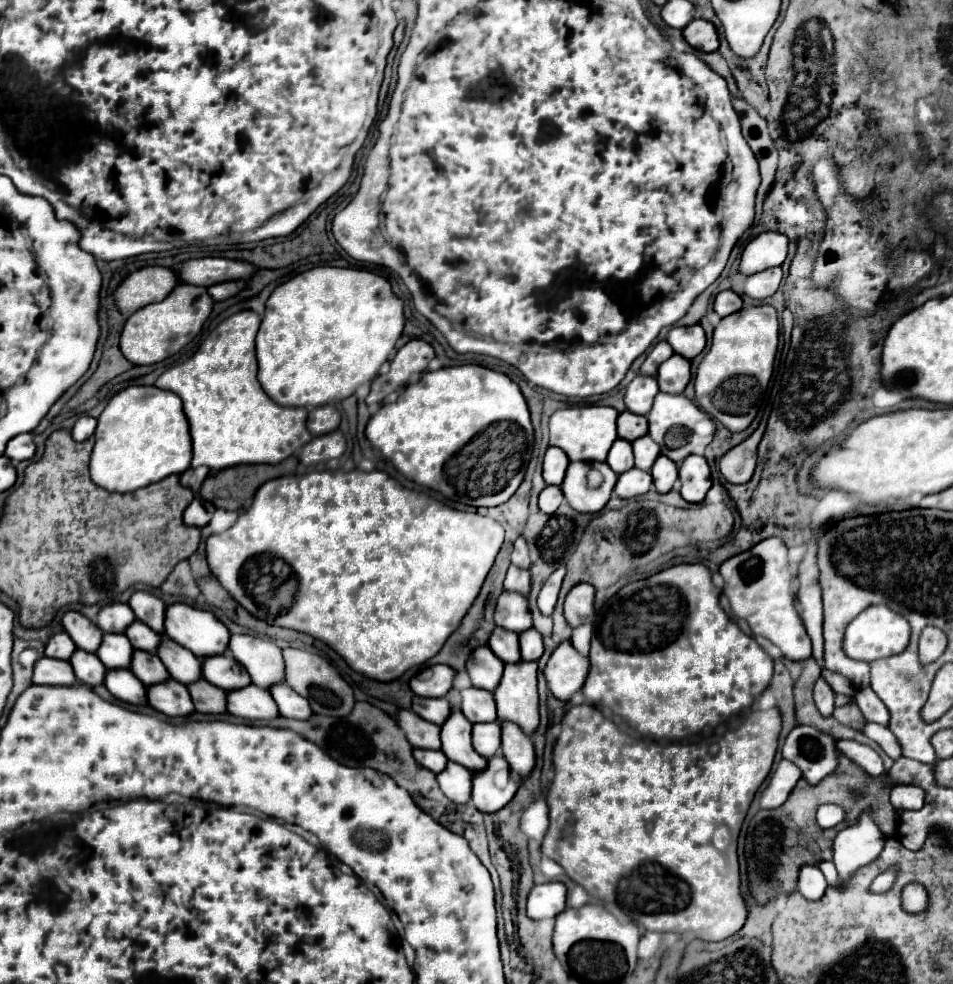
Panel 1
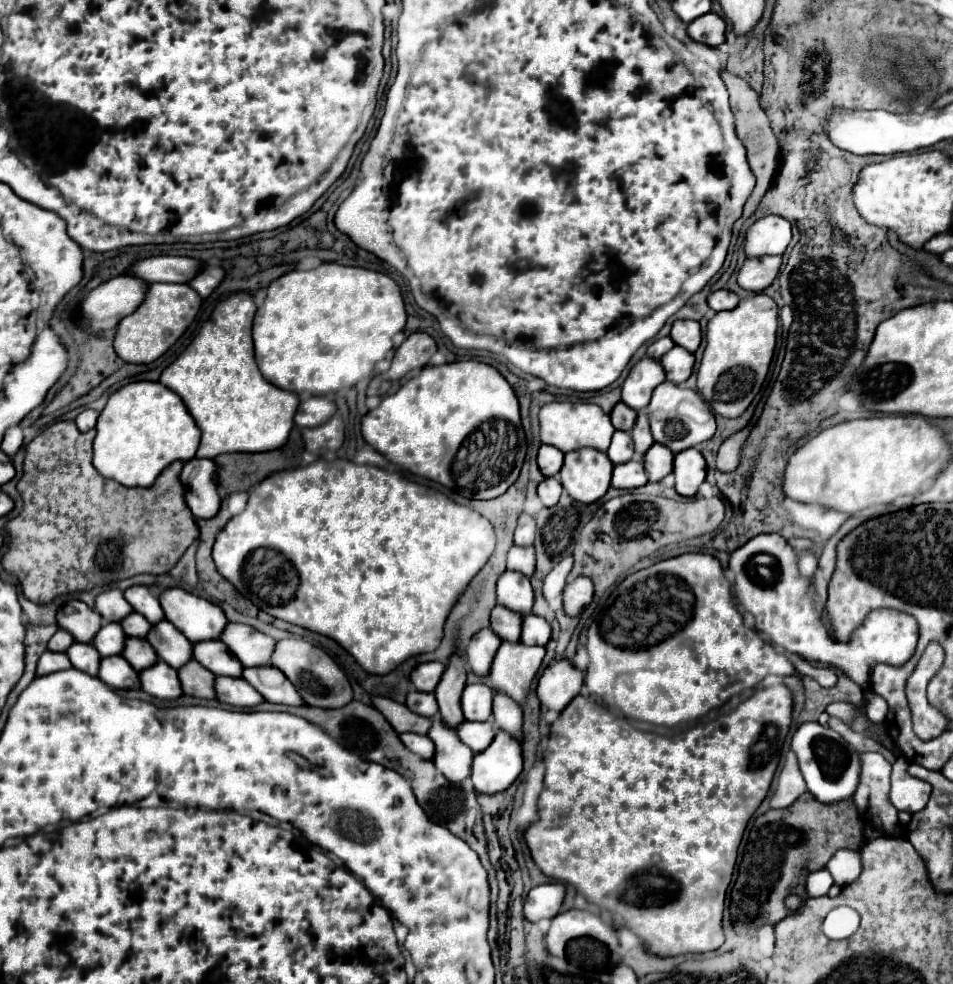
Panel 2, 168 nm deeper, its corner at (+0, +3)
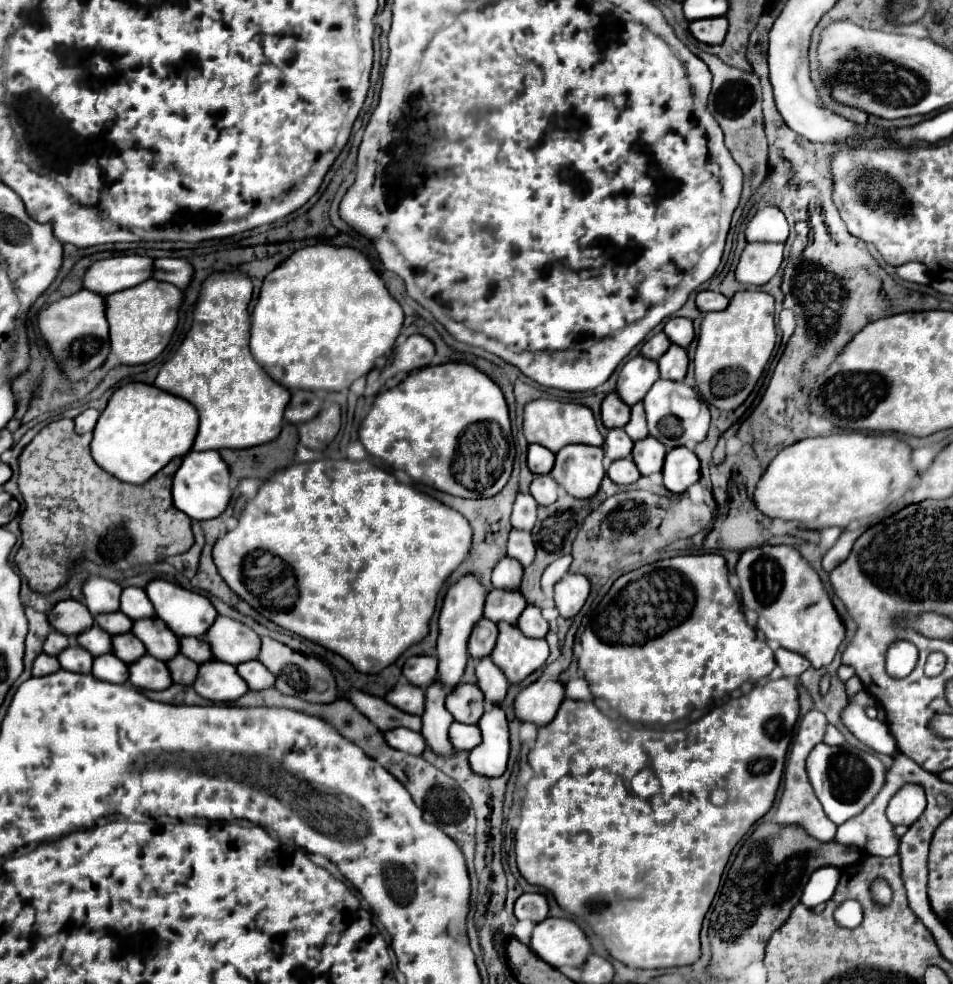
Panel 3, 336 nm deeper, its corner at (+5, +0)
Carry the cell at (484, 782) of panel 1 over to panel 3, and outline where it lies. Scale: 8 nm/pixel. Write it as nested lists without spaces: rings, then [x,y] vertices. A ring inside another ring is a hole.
[[[499,704],[495,708],[489,706],[477,726],[483,740],[469,752],[469,764],[473,772],[487,778],[497,778],[505,772],[509,758],[509,730],[503,708]]]

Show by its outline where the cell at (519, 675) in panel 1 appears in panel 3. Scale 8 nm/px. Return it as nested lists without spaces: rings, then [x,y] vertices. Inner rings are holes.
[[[497,624],[499,636],[491,652],[493,662],[503,670],[511,684],[519,684],[549,658],[545,640],[531,640],[513,624]]]

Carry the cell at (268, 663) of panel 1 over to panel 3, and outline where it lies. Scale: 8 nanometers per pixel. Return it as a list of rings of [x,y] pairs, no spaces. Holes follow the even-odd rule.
[[[217,616],[215,624],[207,630],[205,640],[207,644],[211,644],[215,660],[225,658],[227,664],[241,664],[247,660],[255,660],[261,648],[259,636],[249,626],[231,620],[227,616]]]

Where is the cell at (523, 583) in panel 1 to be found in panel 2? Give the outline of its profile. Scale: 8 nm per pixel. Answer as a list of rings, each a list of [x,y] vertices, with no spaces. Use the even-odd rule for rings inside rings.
[[[512,547],[508,551],[508,569],[532,577],[534,573],[534,547]]]

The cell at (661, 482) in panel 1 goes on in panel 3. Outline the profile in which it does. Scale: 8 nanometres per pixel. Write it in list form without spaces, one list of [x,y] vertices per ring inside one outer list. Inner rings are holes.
[[[651,434],[643,440],[637,440],[635,448],[633,448],[633,460],[643,476],[661,472],[665,454],[667,454],[667,450],[663,448],[663,444],[659,444],[659,440],[655,440]]]

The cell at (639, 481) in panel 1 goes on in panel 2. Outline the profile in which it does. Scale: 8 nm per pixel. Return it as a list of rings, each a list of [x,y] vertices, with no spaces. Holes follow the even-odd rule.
[[[632,459],[624,465],[616,465],[612,473],[612,487],[616,489],[636,489],[648,483],[644,463],[638,459]]]

